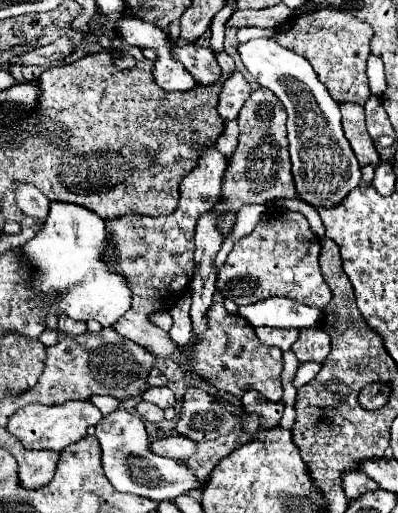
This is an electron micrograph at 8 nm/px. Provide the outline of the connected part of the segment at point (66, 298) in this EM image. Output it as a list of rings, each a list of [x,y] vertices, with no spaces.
[[[51,202],[53,214],[47,216],[39,234],[25,244],[25,256],[37,268],[33,286],[45,294],[63,296],[57,310],[49,316],[47,328],[57,326],[57,314],[63,312],[77,322],[97,320],[101,326],[113,326],[127,310],[131,310],[131,288],[125,274],[109,266],[109,252],[115,244],[107,240],[105,220],[93,210],[83,210],[71,202]]]

